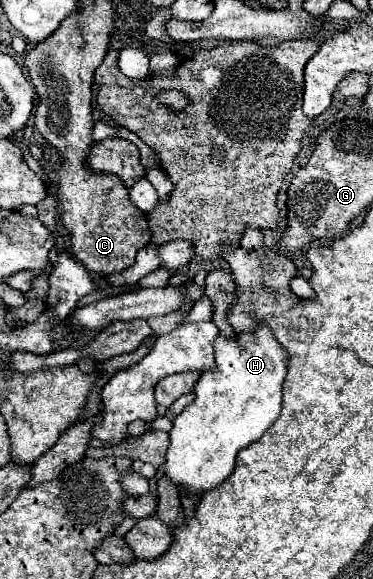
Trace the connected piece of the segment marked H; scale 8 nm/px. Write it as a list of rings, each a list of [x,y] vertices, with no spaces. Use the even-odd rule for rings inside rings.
[[[257,325],[253,333],[235,333],[229,339],[219,335],[215,339],[215,363],[217,369],[203,373],[195,383],[195,401],[173,419],[173,429],[169,431],[171,445],[165,453],[165,463],[161,467],[163,475],[179,491],[185,491],[189,495],[201,495],[223,483],[233,473],[237,453],[257,441],[269,429],[269,425],[277,421],[281,413],[281,387],[287,373],[287,353],[275,341],[267,325]]]

